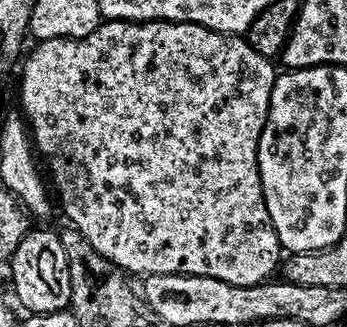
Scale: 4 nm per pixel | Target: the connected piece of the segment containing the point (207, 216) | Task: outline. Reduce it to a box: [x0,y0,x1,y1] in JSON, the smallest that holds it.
[20,20,282,286]

